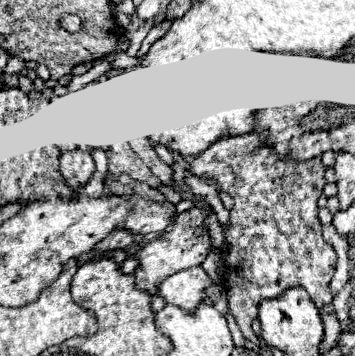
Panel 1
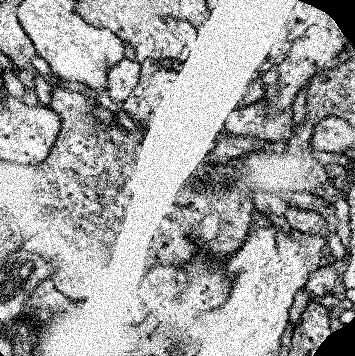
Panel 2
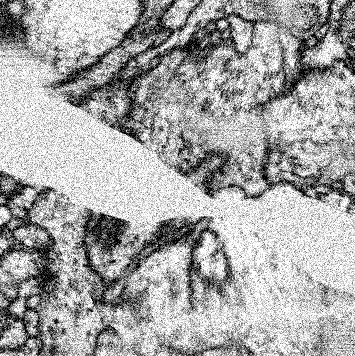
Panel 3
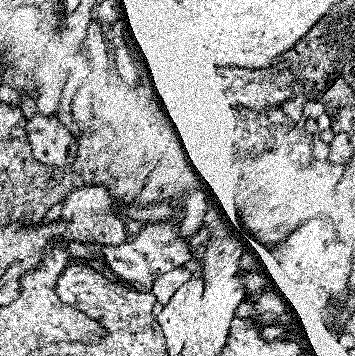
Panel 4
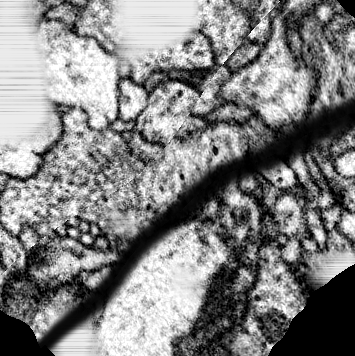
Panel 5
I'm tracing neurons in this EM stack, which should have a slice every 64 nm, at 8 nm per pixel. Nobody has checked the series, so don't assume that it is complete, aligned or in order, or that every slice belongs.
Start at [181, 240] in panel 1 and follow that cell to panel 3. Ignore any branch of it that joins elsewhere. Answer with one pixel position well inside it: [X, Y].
[160, 282]

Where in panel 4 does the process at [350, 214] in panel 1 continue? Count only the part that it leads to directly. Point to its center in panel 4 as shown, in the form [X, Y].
[341, 152]

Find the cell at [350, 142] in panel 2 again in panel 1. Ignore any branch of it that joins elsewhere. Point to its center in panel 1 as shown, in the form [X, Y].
[76, 167]

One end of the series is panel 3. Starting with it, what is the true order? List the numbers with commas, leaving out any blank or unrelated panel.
3, 5, 4, 2, 1

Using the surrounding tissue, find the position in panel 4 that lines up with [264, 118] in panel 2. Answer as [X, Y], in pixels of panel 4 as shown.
[96, 215]

